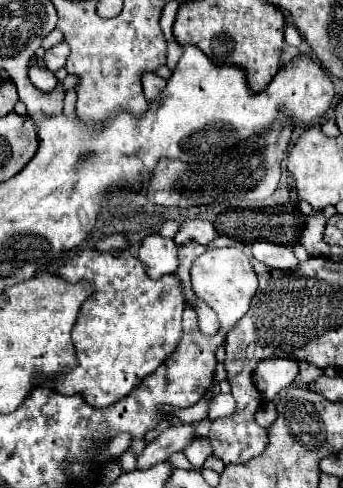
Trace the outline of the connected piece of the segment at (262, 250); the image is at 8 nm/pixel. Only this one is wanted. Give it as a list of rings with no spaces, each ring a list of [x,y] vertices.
[[[255,241],[251,251],[253,251],[253,257],[257,261],[261,261],[263,265],[273,267],[273,269],[295,269],[299,263],[295,253],[293,253],[293,247],[289,247],[289,245]]]

